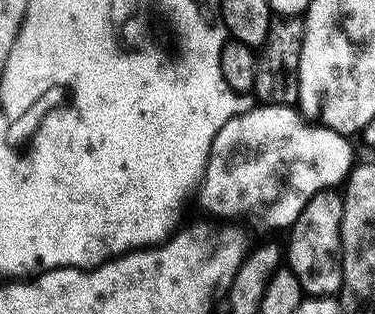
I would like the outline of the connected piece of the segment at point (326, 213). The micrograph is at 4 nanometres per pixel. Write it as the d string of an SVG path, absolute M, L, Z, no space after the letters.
M336 189L321 190L307 200L293 221L287 246L287 266L309 296L333 296L341 288L341 221L345 199Z

